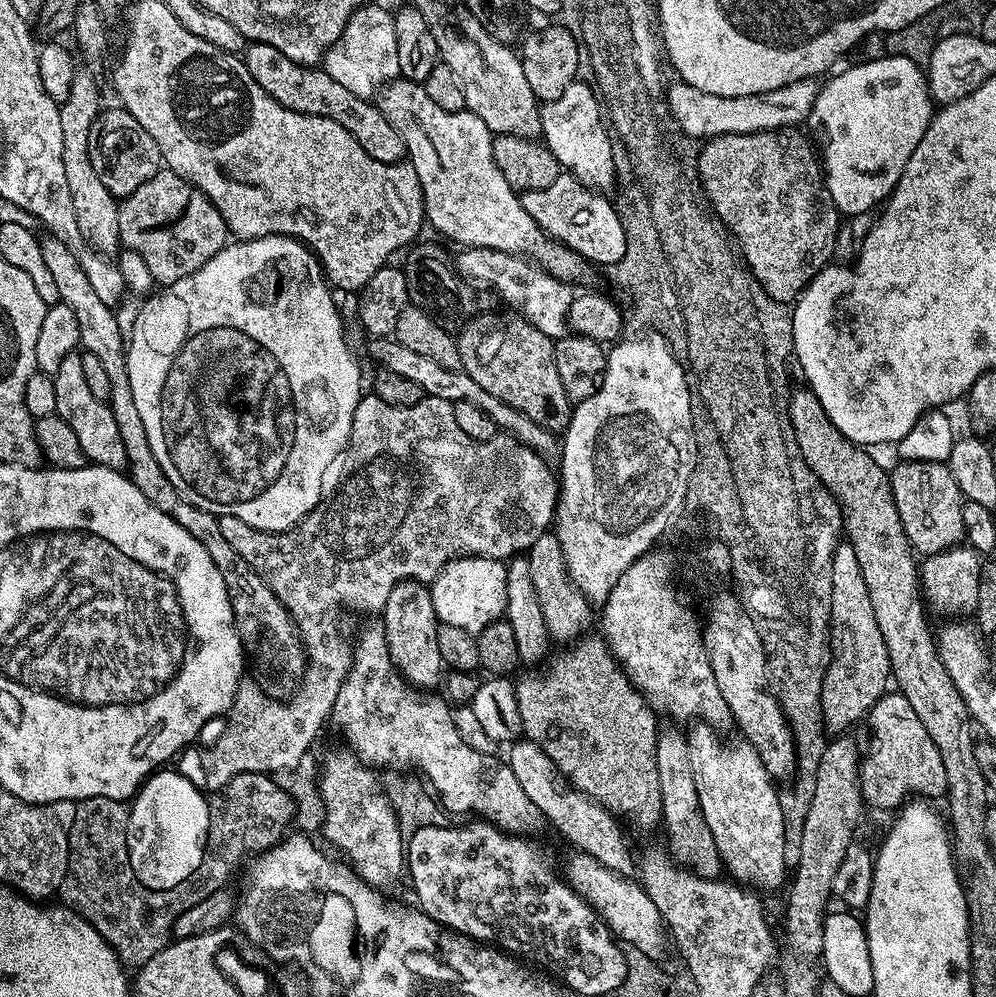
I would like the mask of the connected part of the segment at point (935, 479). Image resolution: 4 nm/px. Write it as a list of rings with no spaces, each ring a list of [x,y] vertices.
[[[900,460],[897,465],[896,469],[891,469],[890,479],[908,543],[924,556],[957,547],[964,540],[962,510],[965,499],[947,463]]]

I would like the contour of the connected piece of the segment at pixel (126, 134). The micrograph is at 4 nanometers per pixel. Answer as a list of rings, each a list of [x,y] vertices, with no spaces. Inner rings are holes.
[[[123,106],[115,107],[105,107],[96,117],[94,126],[90,126],[90,162],[102,186],[106,186],[112,196],[123,198],[134,194],[142,182],[154,178],[154,174],[161,171],[162,161],[158,142],[138,126],[138,118]]]

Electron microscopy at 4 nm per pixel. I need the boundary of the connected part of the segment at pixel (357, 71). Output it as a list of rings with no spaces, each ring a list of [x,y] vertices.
[[[365,3],[346,22],[338,42],[328,47],[322,67],[334,78],[342,82],[350,94],[372,98],[385,84],[400,76],[398,70],[398,42],[396,41],[396,17],[390,11],[376,4]]]

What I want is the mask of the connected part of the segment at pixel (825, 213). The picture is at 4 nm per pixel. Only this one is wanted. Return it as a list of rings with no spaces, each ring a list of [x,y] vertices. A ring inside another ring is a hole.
[[[799,127],[775,128],[774,130],[751,132],[750,134],[722,134],[721,136],[713,136],[703,141],[704,148],[702,144],[696,157],[696,174],[700,177],[700,187],[703,195],[706,197],[707,203],[710,205],[711,211],[714,213],[716,219],[734,237],[735,247],[742,257],[743,263],[747,264],[749,270],[751,270],[752,277],[762,285],[766,290],[766,294],[770,294],[770,298],[781,302],[795,301],[800,293],[803,292],[804,287],[823,268],[828,267],[830,261],[833,259],[832,251],[836,248],[836,235],[840,232],[840,220],[842,221],[842,214],[834,206],[834,202],[830,198],[830,190],[824,184],[824,173],[821,161],[818,159],[817,149],[814,147],[813,141],[809,137],[808,141],[800,131]]]

